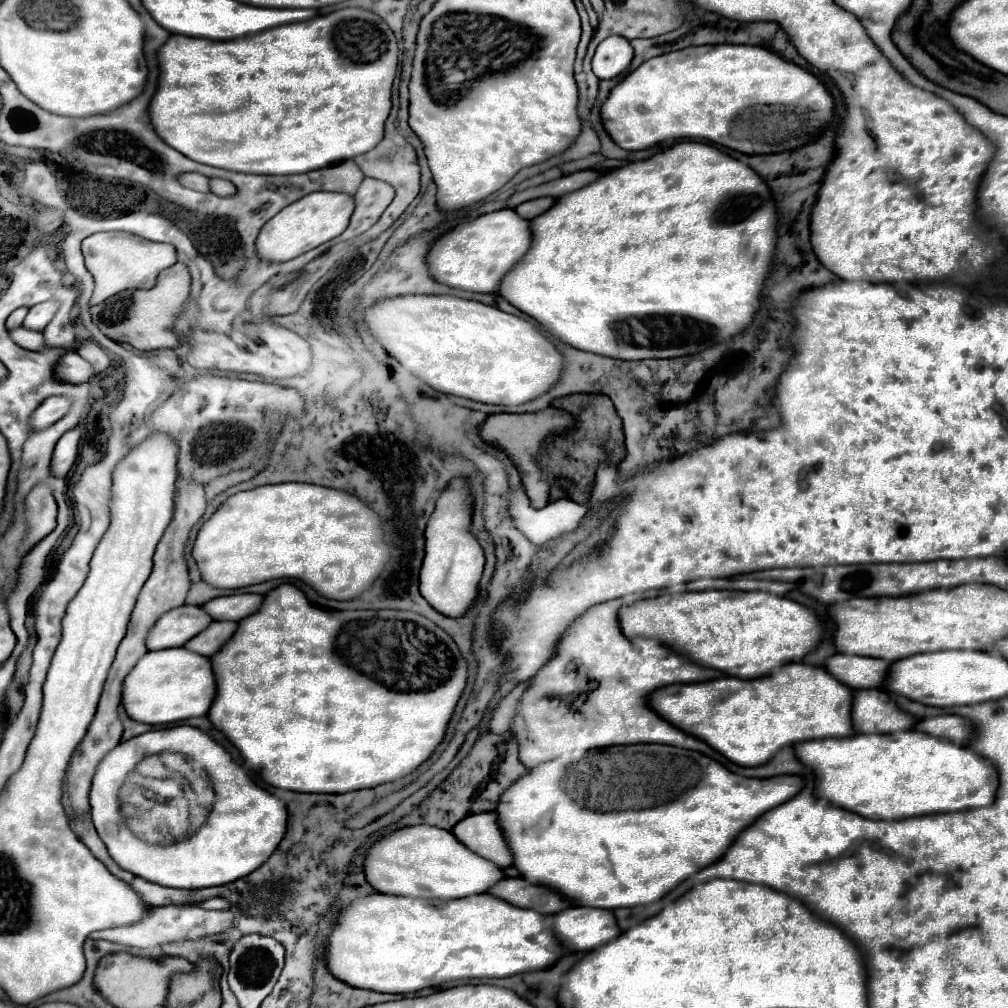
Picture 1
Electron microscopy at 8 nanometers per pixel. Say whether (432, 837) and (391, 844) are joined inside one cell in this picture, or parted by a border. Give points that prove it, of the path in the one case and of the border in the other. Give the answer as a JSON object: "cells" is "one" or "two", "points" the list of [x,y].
{"cells":"one","points":[[431,835]]}

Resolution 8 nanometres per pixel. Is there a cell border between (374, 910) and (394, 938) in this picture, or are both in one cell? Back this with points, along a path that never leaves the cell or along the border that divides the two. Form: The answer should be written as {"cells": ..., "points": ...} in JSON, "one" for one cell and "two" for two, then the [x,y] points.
{"cells":"one","points":[[385,923]]}

